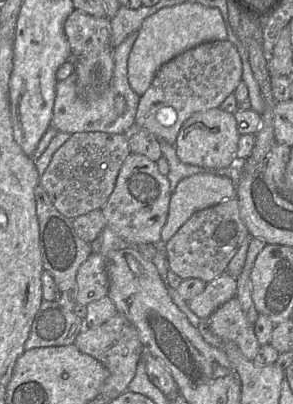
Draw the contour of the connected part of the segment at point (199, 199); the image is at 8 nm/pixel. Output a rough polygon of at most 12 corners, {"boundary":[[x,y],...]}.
{"boundary":[[198,173],[172,192],[161,240],[194,213],[235,197],[225,176]]}

